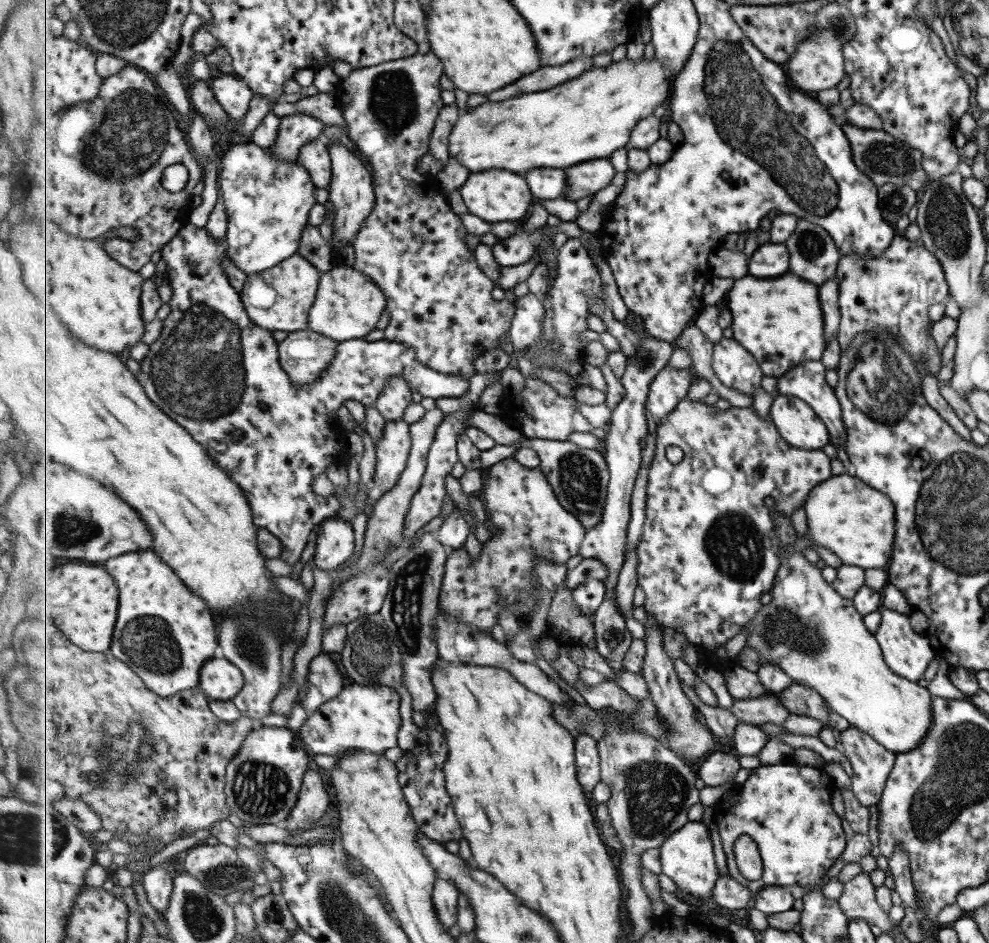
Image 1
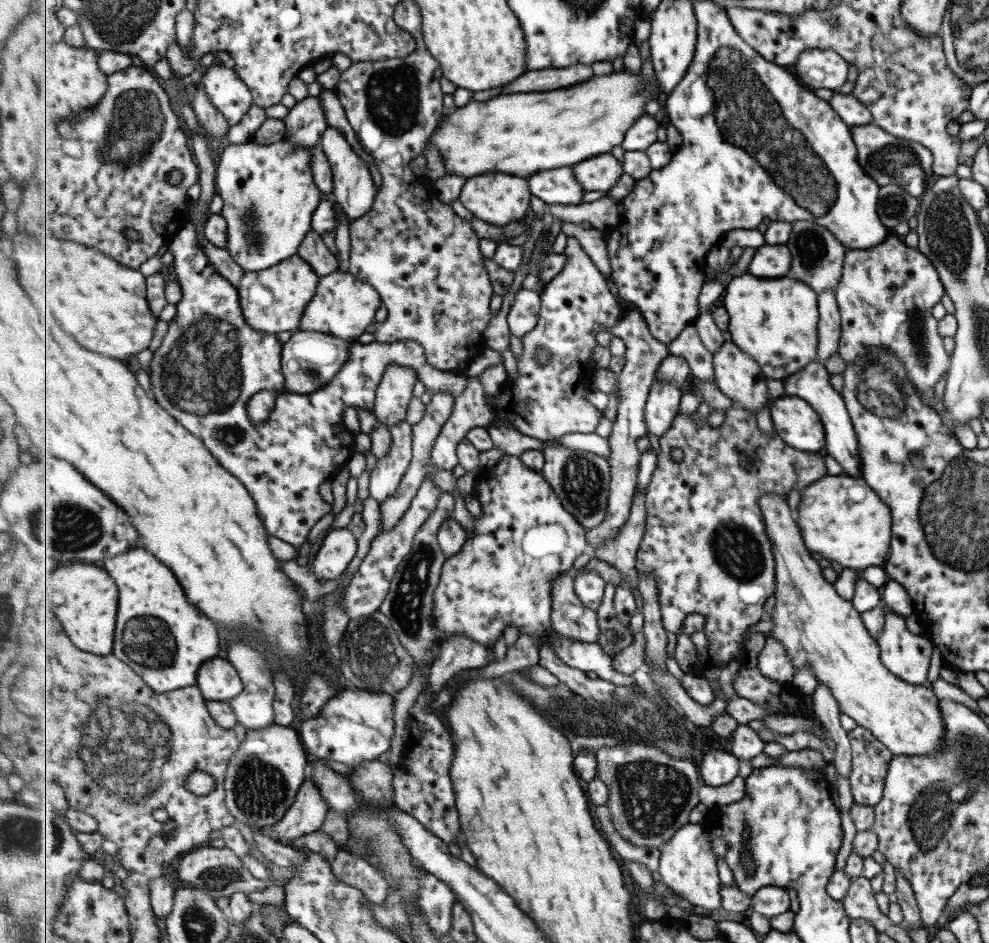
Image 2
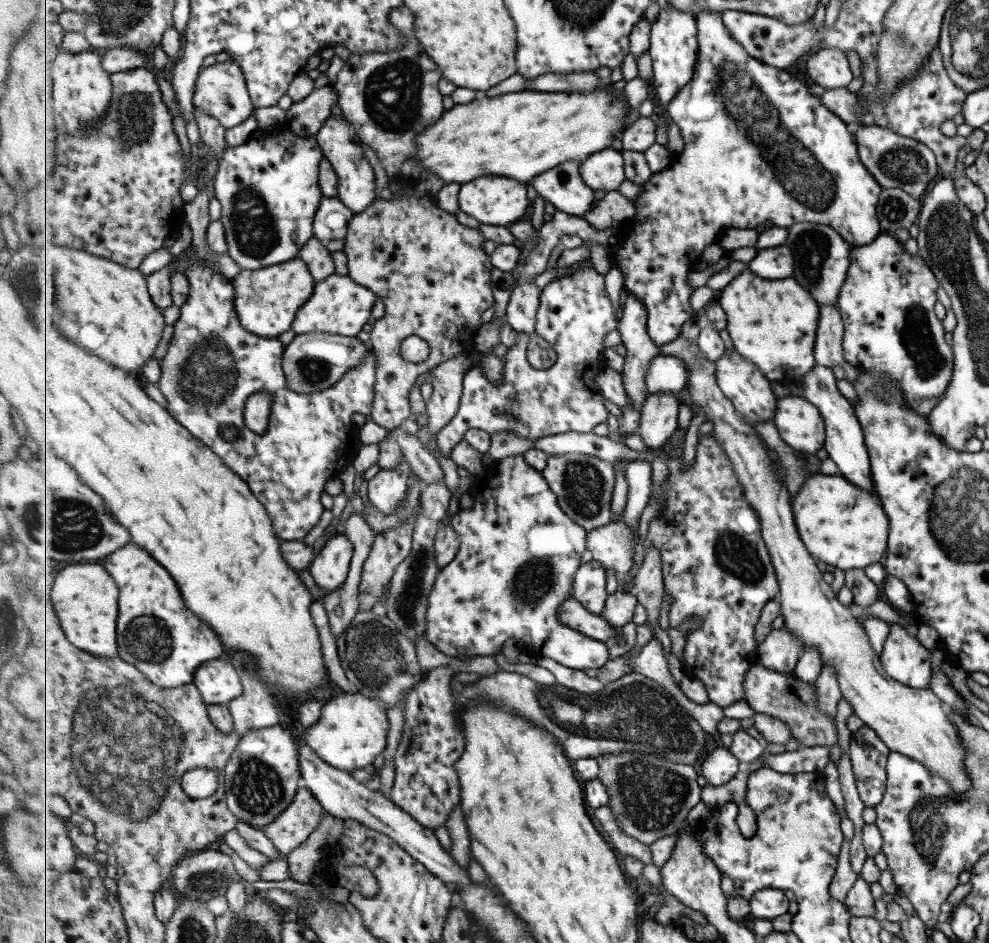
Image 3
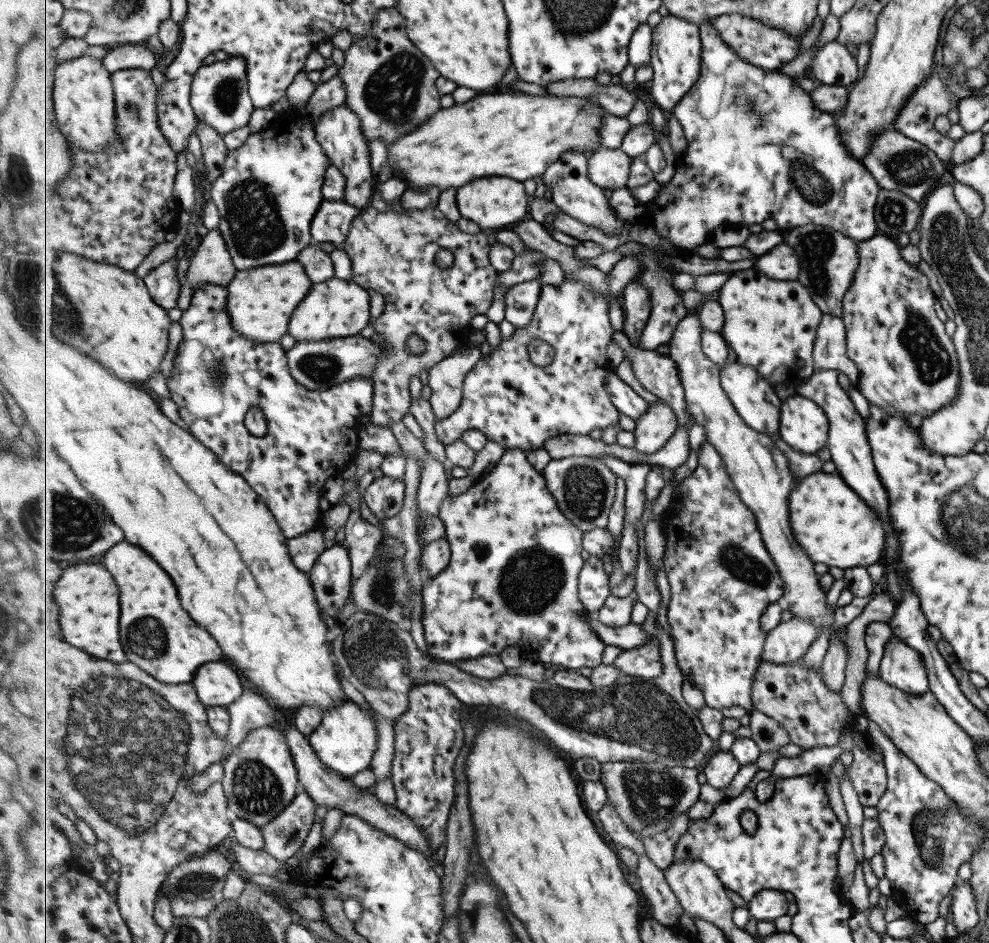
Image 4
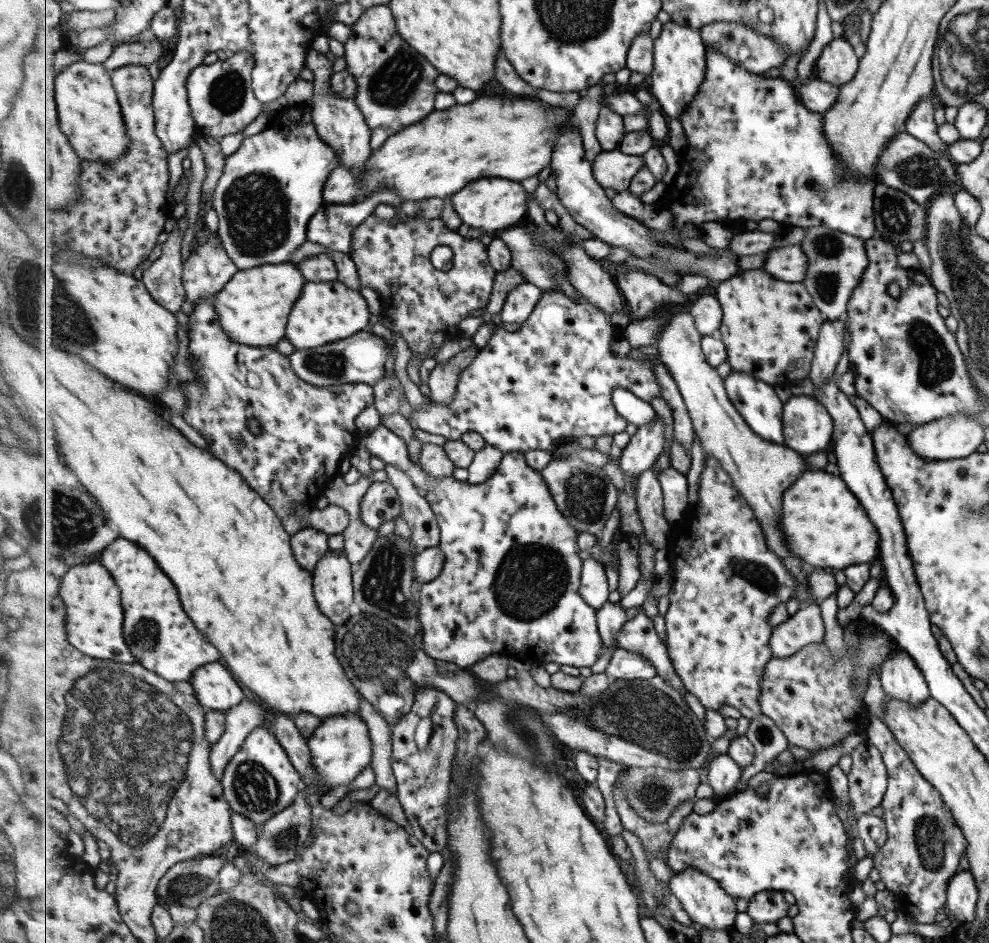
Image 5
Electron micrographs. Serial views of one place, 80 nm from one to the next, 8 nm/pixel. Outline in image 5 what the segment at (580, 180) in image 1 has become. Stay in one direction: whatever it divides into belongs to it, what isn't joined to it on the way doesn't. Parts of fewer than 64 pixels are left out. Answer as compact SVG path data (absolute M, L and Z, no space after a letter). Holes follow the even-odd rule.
M620 149L601 151L592 166L599 184L617 193L629 189L639 170L647 167L644 156L625 154Z

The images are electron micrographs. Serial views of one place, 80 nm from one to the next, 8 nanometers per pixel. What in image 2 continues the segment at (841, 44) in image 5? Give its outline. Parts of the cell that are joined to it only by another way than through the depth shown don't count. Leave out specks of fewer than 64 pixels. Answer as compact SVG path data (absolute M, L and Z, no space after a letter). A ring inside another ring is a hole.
M831 47L803 49L794 65L801 83L810 90L826 88L836 90L847 78L846 59Z

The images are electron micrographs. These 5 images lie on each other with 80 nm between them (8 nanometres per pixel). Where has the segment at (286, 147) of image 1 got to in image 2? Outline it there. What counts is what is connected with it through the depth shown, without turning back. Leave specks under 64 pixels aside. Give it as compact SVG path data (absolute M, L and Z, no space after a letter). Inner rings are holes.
M309 96L297 101L290 113L283 119L285 122L285 137L298 146L315 146L320 143L324 132L330 128L325 109L320 104L320 98Z

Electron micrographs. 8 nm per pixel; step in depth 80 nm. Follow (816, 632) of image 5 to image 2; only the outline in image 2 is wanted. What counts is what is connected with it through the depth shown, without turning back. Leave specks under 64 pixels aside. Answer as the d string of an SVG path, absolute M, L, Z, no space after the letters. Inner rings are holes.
M769 637L759 654L757 667L767 678L772 678L779 684L793 682L795 668L787 651L780 640Z

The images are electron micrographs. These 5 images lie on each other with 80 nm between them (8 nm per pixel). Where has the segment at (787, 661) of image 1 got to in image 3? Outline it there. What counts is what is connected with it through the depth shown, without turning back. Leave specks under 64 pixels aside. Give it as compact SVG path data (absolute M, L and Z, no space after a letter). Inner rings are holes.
M706 359L698 364L696 370L689 370L686 398L694 404L695 412L702 411L705 420L714 422L713 434L731 457L740 478L739 484L762 519L763 536L780 584L783 629L796 634L802 642L803 651L816 648L821 665L832 666L841 697L853 707L853 715L873 730L889 751L933 770L948 782L953 793L962 796L970 789L971 783L963 771L965 757L961 739L951 725L942 702L928 688L915 690L887 676L876 652L870 647L862 625L857 622L856 611L838 601L830 583L822 579L815 560L803 548L803 539L795 524L791 492L787 490L786 481L778 478L778 470L781 469L778 452L759 437L753 425L739 415L734 402L723 392L716 374L717 363Z

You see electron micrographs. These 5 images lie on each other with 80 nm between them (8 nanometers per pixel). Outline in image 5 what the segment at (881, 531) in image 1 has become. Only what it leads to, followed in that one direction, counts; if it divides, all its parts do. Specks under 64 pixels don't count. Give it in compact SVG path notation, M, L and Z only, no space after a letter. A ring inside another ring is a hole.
M824 470L803 471L783 498L781 518L789 548L810 568L842 570L854 564L871 563L878 554L875 525L869 522L844 480Z

